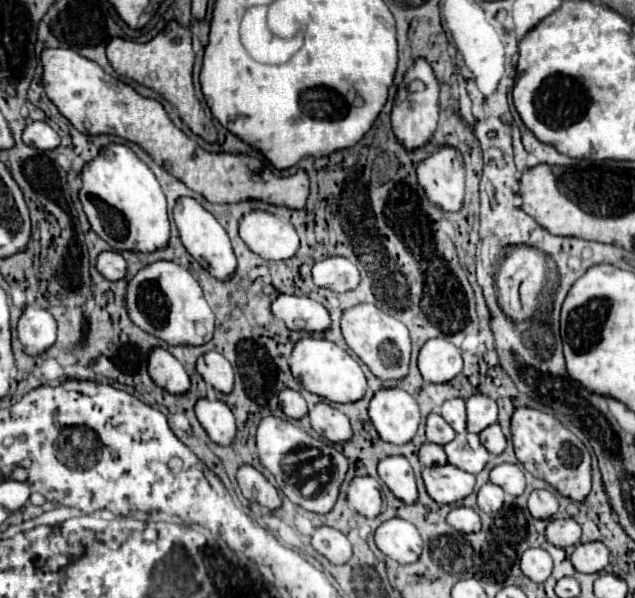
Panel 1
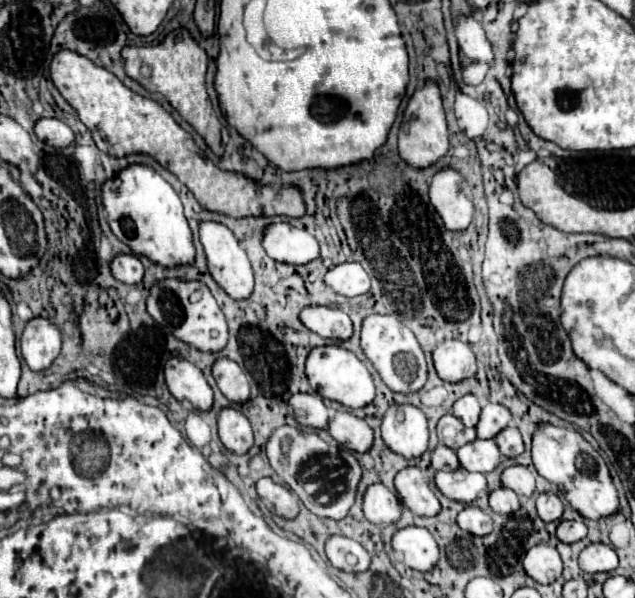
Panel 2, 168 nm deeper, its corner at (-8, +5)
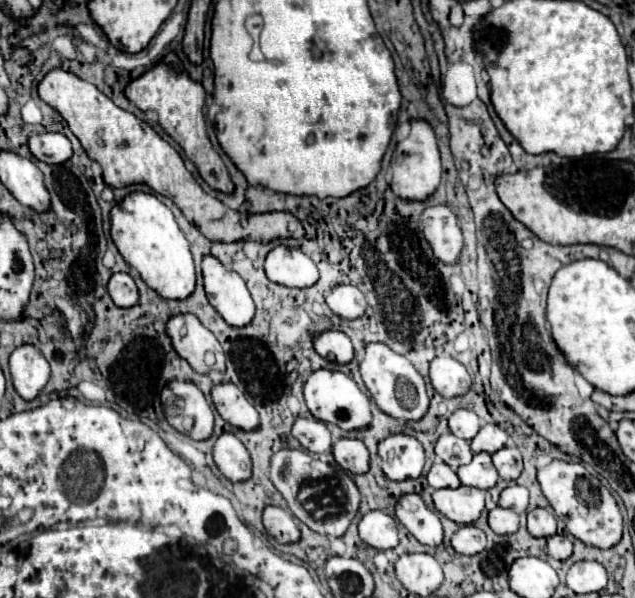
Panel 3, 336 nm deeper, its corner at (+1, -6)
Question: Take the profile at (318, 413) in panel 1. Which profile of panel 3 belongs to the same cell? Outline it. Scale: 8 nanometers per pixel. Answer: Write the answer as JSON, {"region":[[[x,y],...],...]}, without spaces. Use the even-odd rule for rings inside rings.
{"region":[[[339,438],[333,444],[333,456],[341,468],[353,474],[365,474],[369,470],[369,452],[361,440]]]}

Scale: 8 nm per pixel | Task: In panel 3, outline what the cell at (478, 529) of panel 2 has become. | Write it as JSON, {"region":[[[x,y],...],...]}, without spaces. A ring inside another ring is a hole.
{"region":[[[461,524],[451,538],[451,546],[465,556],[473,556],[485,548],[485,532],[473,524]]]}

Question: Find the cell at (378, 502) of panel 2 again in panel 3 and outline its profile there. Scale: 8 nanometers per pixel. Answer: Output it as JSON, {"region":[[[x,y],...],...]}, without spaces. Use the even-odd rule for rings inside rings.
{"region":[[[371,510],[359,522],[359,536],[371,548],[377,548],[377,550],[395,548],[399,542],[397,522],[381,510]]]}

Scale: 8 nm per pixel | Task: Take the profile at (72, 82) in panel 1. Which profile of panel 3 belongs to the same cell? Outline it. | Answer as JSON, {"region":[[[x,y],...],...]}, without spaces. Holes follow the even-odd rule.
{"region":[[[55,68],[45,74],[39,82],[39,96],[43,102],[53,106],[63,120],[69,124],[71,132],[79,138],[87,156],[103,168],[103,180],[109,186],[127,186],[145,182],[159,194],[169,194],[183,216],[193,222],[201,234],[209,240],[255,240],[269,242],[273,238],[301,238],[303,226],[289,212],[265,212],[265,214],[243,214],[225,206],[221,200],[203,192],[193,174],[185,168],[177,150],[165,142],[147,122],[135,114],[115,106],[103,92],[97,90],[91,82],[75,76],[73,72]]]}

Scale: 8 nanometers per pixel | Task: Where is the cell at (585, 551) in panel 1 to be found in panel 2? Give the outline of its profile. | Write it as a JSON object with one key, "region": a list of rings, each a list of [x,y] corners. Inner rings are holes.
{"region":[[[592,543],[580,553],[580,569],[586,573],[614,571],[618,567],[618,555],[610,545]]]}

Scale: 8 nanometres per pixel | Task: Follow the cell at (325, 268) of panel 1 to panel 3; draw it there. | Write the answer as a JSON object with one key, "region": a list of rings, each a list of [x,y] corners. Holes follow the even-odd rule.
{"region":[[[351,284],[335,286],[327,294],[325,302],[337,316],[347,318],[347,320],[359,318],[365,312],[365,306],[367,306],[363,292],[357,286],[351,286]]]}

